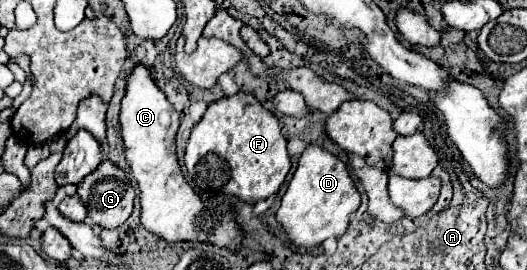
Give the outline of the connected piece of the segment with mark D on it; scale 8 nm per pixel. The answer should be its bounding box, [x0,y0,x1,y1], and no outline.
[277,144,361,246]

